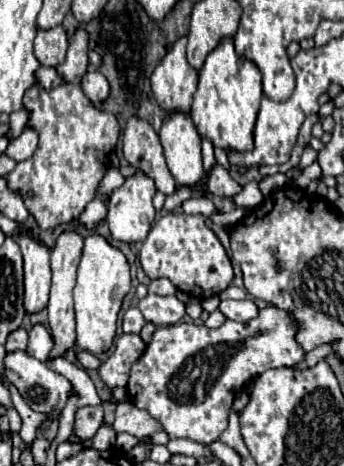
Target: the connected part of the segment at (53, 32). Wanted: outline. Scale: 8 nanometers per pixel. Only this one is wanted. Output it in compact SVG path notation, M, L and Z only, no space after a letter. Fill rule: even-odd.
M62 26L50 30L38 30L38 36L34 40L34 56L42 66L58 66L60 62L64 62L66 46L68 38Z

